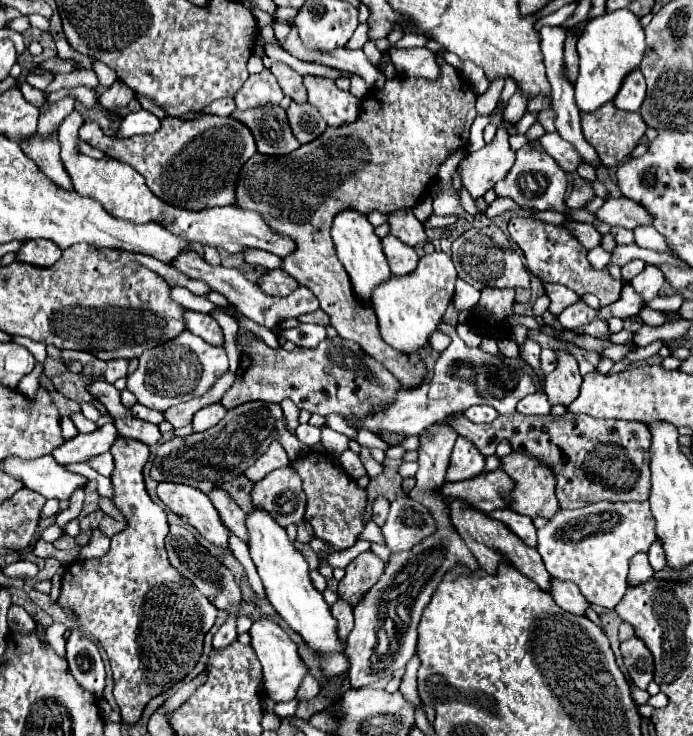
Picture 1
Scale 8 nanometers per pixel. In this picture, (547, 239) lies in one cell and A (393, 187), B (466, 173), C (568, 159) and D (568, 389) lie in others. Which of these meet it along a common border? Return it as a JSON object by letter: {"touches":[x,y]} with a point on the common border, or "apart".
{"A":"apart","B":"apart","C":"apart","D":"apart"}

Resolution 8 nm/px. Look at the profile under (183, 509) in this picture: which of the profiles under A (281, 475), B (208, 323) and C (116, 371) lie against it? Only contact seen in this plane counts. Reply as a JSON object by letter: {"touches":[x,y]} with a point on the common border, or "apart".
{"A":"apart","B":"apart","C":"apart"}

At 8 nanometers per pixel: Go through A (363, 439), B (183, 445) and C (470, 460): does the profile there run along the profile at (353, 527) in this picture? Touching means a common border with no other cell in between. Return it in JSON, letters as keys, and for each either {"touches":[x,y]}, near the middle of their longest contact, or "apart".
{"A":"apart","B":{"touches":[299,455]},"C":"apart"}

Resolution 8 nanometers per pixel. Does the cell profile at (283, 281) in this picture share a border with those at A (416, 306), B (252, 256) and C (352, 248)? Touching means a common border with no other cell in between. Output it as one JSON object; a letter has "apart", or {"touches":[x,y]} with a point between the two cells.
{"A":"apart","B":{"touches":[273,269]},"C":"apart"}

